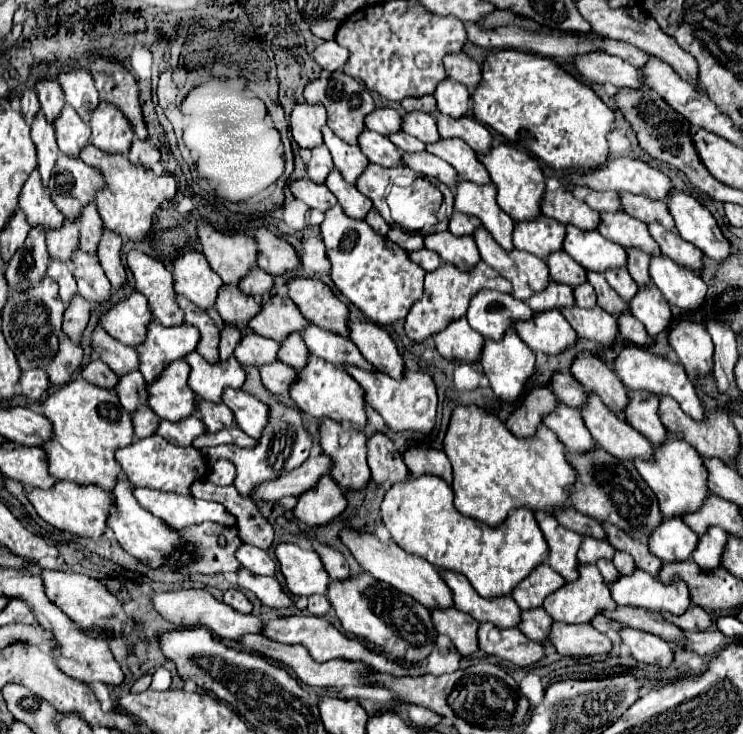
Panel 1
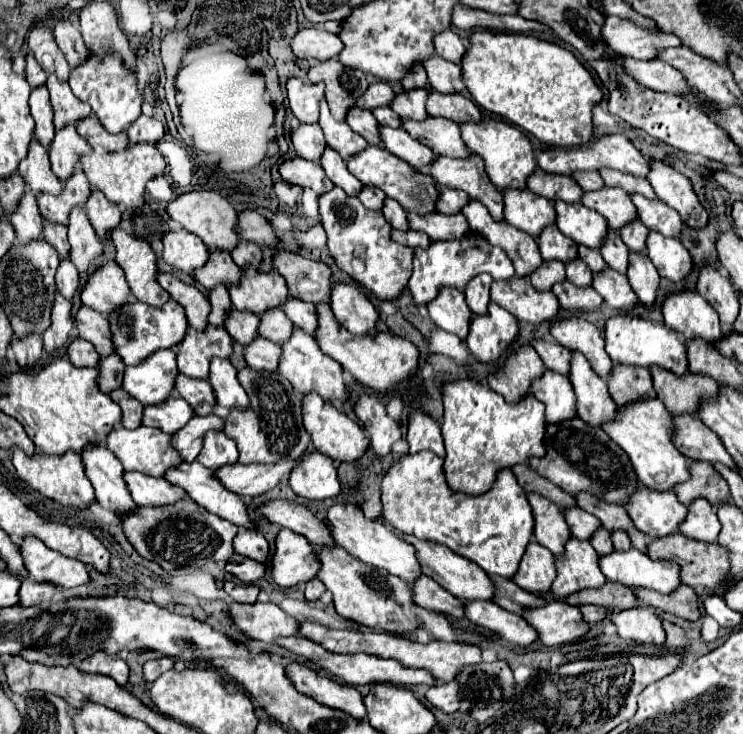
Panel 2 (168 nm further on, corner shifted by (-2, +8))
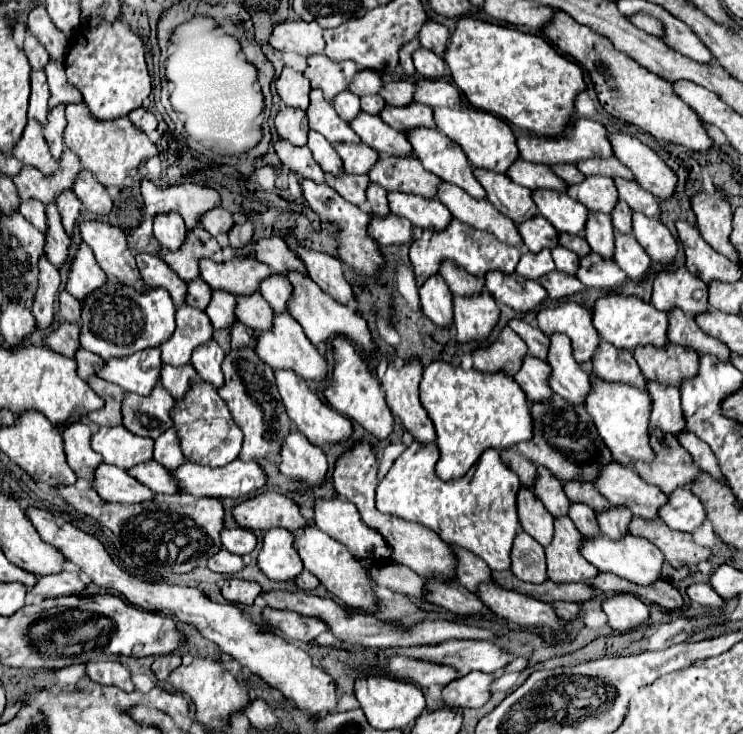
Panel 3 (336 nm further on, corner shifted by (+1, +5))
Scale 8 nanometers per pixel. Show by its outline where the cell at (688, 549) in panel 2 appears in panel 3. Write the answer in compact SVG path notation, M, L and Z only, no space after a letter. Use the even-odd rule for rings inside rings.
M632 518L630 522L630 534L638 538L650 540L654 546L660 548L666 562L670 562L674 568L696 568L700 562L708 560L712 556L710 550L698 546L690 534L670 530L662 520L660 522L646 522L642 518Z

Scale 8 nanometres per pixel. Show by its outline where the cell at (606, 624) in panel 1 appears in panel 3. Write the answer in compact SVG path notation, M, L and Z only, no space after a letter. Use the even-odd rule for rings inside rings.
M554 602L552 606L554 606L556 614L558 614L562 620L566 620L566 622L576 620L578 614L580 614L580 608L582 608L580 604L574 604L574 602Z

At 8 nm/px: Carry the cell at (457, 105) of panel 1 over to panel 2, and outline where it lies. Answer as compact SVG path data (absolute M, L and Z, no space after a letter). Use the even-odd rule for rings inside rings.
M433 53L429 59L425 59L423 67L427 71L431 89L441 91L441 93L453 93L455 91L453 77L461 77L461 67L457 63L445 61L443 57Z

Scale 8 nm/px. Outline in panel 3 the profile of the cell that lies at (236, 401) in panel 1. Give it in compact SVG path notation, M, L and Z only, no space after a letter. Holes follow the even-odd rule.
M208 342L206 346L200 346L192 354L192 366L200 374L200 378L214 388L222 388L224 384L224 374L222 374L222 360L224 360L224 350L216 342Z

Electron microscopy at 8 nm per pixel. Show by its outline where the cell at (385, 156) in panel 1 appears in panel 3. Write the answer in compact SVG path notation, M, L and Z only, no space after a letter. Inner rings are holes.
M344 90L338 98L334 98L334 108L344 122L352 122L360 114L360 98L354 98L350 90Z

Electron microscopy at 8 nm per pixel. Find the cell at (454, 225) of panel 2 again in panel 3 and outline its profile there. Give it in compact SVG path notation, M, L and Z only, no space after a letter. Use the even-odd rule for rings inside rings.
M390 192L388 194L388 204L392 214L408 218L414 226L424 228L424 230L444 230L452 222L450 210L438 202L430 200L426 202L424 198L418 198L416 194L402 194L402 192Z

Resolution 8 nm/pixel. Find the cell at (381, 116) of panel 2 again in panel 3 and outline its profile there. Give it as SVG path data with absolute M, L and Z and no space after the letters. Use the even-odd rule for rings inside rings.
M374 94L374 96L366 96L366 98L362 98L360 102L362 102L362 110L368 112L368 114L374 114L374 116L378 116L378 114L382 112L382 108L386 106L378 94Z

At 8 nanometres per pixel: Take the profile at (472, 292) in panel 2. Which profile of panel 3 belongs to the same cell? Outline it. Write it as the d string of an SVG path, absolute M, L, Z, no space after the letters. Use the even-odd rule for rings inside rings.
M444 262L440 276L446 280L452 294L456 294L456 296L472 296L472 294L480 294L484 290L484 278L466 274L460 266L454 266L454 262Z

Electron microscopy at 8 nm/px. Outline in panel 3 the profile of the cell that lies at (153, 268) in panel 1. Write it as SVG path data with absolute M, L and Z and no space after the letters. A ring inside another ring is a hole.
M84 220L80 222L80 232L82 240L94 250L94 256L106 274L116 276L122 284L138 292L146 290L146 284L136 268L134 250L120 228L96 220Z

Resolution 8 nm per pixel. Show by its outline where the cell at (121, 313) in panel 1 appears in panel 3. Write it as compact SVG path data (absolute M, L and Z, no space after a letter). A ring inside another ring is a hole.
M82 244L78 254L74 256L74 262L72 262L72 268L68 274L66 292L72 294L74 298L78 298L80 302L84 302L88 298L88 294L92 294L94 290L98 290L104 284L106 284L104 270L98 266L92 250L86 244Z

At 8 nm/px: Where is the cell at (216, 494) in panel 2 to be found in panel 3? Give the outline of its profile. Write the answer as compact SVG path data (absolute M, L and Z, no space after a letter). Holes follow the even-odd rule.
M144 462L142 466L134 466L134 470L128 470L128 474L132 474L138 482L146 484L158 494L180 494L180 486L174 474L158 462Z

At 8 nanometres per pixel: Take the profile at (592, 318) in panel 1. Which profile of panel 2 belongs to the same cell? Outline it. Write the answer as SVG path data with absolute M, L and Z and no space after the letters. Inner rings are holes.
M565 279L565 283L557 283L551 289L559 299L559 305L569 311L597 311L603 303L601 295L593 287L573 287Z

